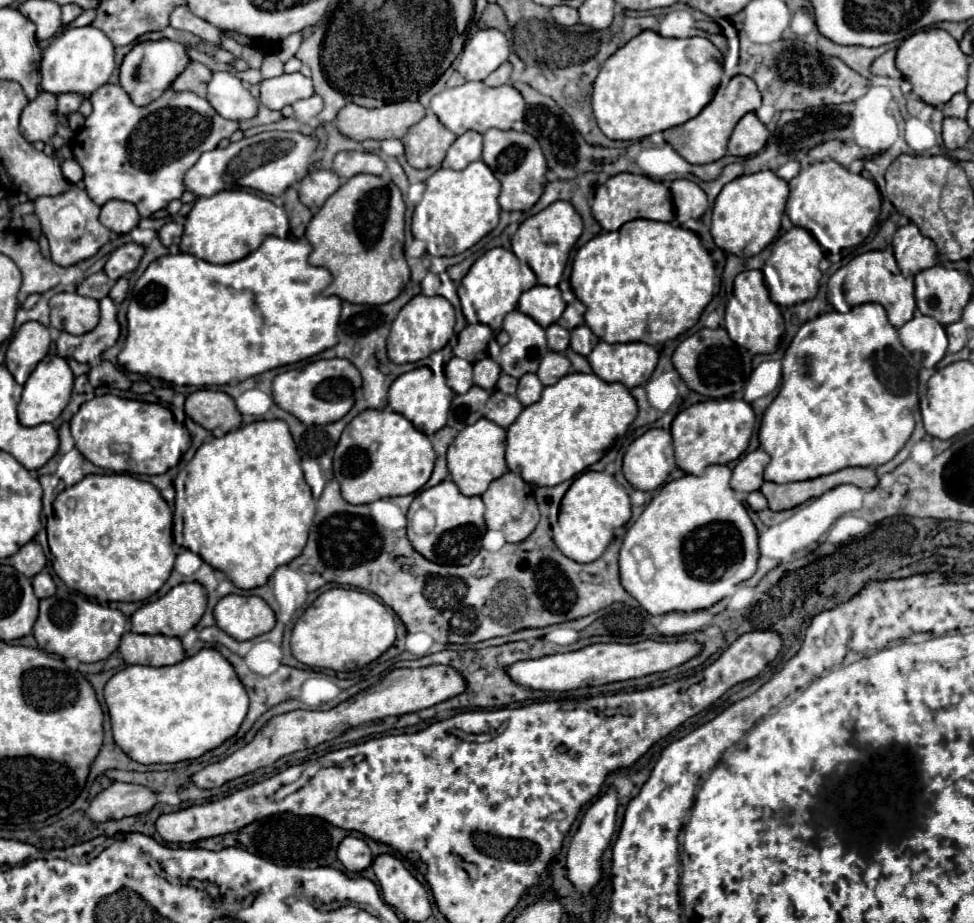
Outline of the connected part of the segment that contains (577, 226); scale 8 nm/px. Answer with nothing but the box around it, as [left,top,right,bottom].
[512,201,582,287]

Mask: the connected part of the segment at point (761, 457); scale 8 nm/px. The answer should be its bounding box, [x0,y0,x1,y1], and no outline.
[730,449,770,493]

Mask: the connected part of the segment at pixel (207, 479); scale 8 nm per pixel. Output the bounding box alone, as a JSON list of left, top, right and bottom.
[184,421,316,589]

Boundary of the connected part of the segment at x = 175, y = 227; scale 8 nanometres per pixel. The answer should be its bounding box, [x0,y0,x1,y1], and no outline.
[158,221,182,247]

